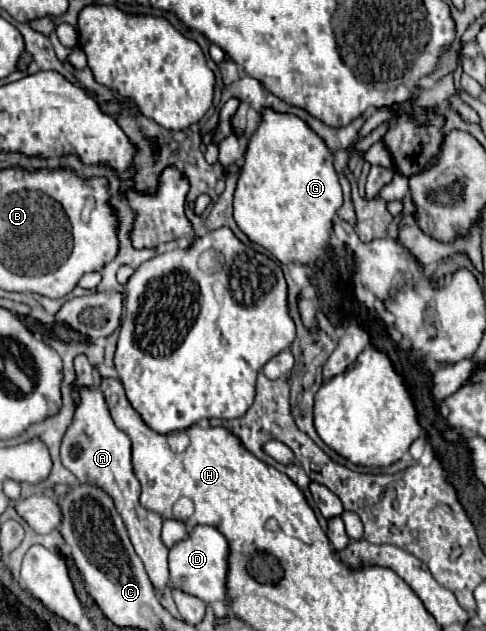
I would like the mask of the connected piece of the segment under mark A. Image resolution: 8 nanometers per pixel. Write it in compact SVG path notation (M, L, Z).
M101 385L91 387L79 387L79 405L75 407L75 415L71 425L67 427L67 433L61 441L61 463L79 479L79 483L97 483L103 491L107 491L117 511L121 513L131 543L137 551L137 555L143 559L147 575L155 589L163 589L169 581L169 569L167 569L167 553L169 549L161 541L161 515L145 509L139 503L141 485L131 469L131 441L129 437L115 427L109 407L105 403L105 395L101 391Z

